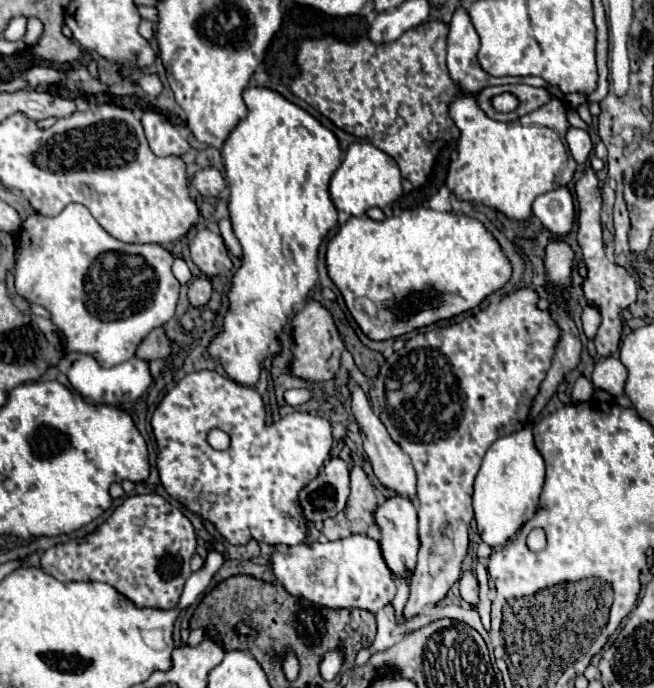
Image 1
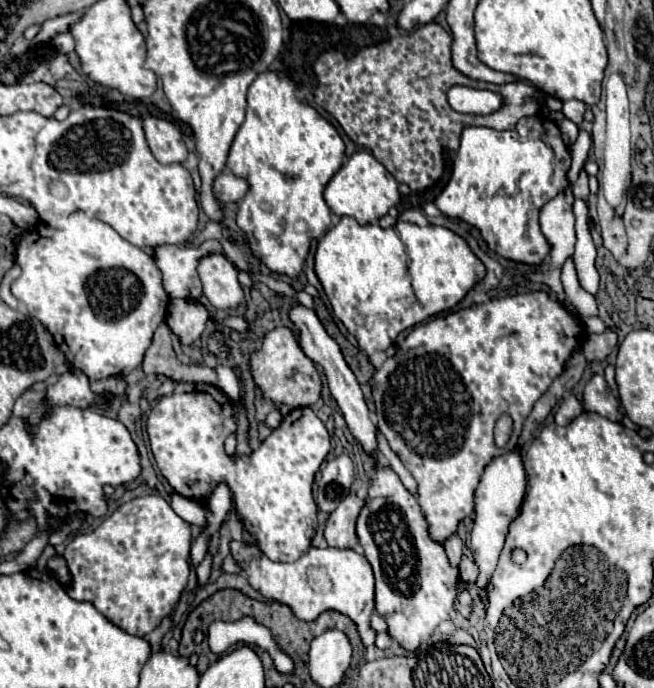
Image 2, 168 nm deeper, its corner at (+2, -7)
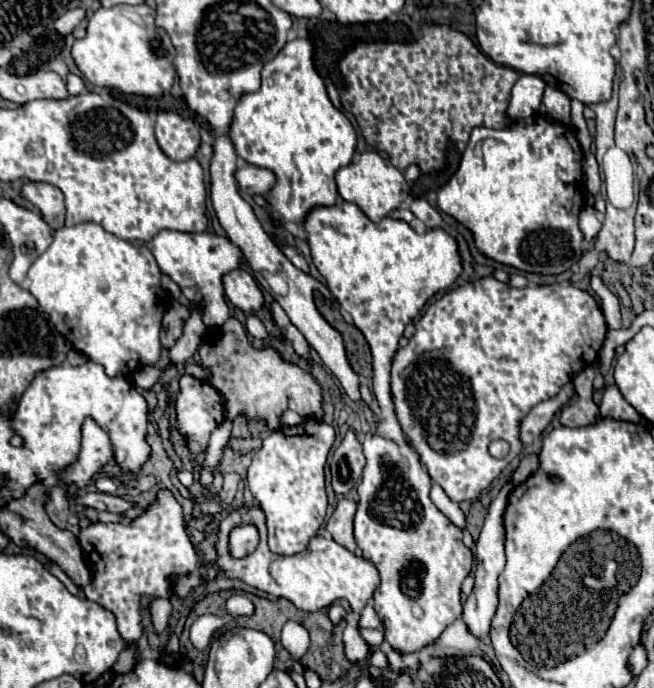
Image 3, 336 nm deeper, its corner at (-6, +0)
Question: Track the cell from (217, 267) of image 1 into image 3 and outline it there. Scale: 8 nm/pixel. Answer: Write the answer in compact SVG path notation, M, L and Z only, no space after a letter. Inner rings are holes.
M236 268L224 276L224 290L228 300L246 314L256 314L264 306L258 282L244 268Z

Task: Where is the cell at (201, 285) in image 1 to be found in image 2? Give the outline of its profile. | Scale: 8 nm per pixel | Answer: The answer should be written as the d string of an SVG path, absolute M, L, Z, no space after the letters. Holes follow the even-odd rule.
M170 299L166 323L180 337L182 343L190 345L198 341L200 335L204 333L208 319L210 319L208 309L202 303L186 299Z

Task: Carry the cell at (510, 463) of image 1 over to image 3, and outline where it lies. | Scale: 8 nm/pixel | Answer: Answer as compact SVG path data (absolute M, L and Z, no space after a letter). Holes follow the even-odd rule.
M508 482L500 494L496 496L496 500L492 502L488 516L484 520L484 528L480 532L480 538L476 542L476 572L474 572L474 590L472 594L466 598L466 602L462 604L462 620L468 628L470 634L478 636L478 638L486 638L490 634L490 622L494 618L494 612L498 608L498 576L504 570L504 526L502 526L502 516L506 510L506 502L508 502L508 494L512 492L512 482Z

